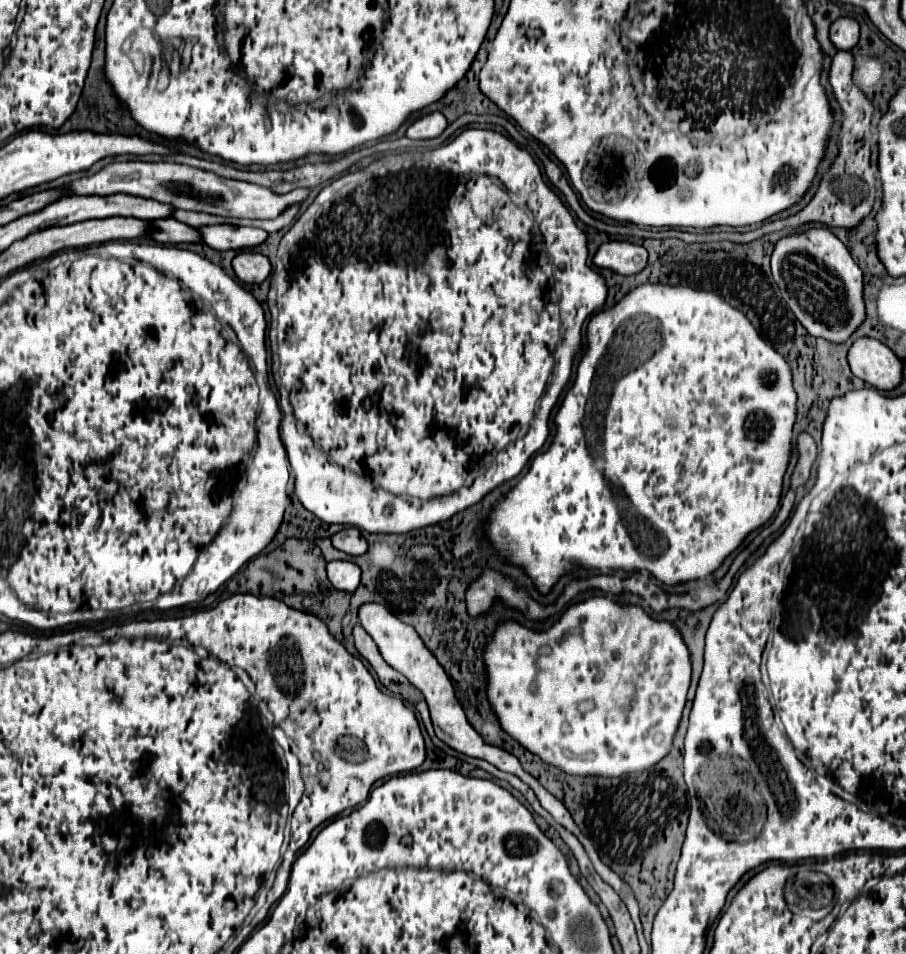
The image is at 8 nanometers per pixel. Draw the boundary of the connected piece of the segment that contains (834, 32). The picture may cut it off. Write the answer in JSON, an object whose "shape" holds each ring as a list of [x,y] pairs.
{"shape":[[[840,17],[830,27],[830,39],[838,49],[852,49],[858,43],[860,25],[856,19]]]}

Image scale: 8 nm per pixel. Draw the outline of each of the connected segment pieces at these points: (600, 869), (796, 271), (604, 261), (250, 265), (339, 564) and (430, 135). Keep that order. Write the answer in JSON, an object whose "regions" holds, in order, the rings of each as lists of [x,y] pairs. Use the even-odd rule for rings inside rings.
{"regions":[[[[366,603],[366,605],[362,605],[360,611],[358,611],[358,619],[360,619],[362,629],[364,629],[364,631],[374,639],[374,643],[378,645],[380,655],[384,657],[384,661],[386,661],[392,669],[396,669],[398,673],[402,673],[402,675],[404,675],[416,689],[420,689],[422,695],[426,697],[426,703],[428,703],[428,707],[430,707],[430,717],[434,719],[432,725],[434,725],[436,737],[442,739],[448,747],[452,747],[452,749],[456,749],[456,751],[460,751],[460,753],[464,753],[464,755],[468,755],[468,757],[484,759],[484,761],[492,763],[494,767],[498,767],[500,771],[514,773],[518,779],[522,779],[522,781],[536,793],[540,805],[554,817],[554,821],[560,823],[564,829],[568,829],[570,833],[574,833],[574,835],[578,837],[578,841],[584,845],[586,853],[590,855],[590,861],[592,861],[596,873],[620,895],[620,899],[626,903],[626,907],[628,907],[628,911],[630,911],[630,917],[632,917],[632,921],[634,921],[634,925],[636,925],[636,931],[642,931],[642,927],[640,927],[640,917],[638,917],[638,901],[636,901],[636,897],[634,897],[632,887],[630,887],[626,881],[622,881],[610,867],[606,867],[606,865],[600,861],[600,857],[596,855],[596,849],[594,849],[592,841],[586,839],[586,837],[580,833],[580,829],[576,827],[576,823],[574,823],[572,817],[568,815],[568,809],[566,809],[554,795],[548,795],[548,791],[544,791],[544,787],[540,787],[540,783],[536,783],[536,779],[532,779],[532,775],[528,775],[528,773],[520,767],[520,761],[518,761],[514,755],[508,755],[508,751],[504,751],[504,749],[500,749],[500,747],[486,745],[486,743],[482,741],[482,737],[480,737],[480,735],[474,731],[474,727],[468,723],[468,719],[466,719],[466,715],[464,715],[464,711],[462,711],[462,707],[460,707],[460,703],[458,703],[458,699],[456,699],[456,695],[454,695],[454,687],[452,687],[452,683],[450,683],[446,671],[440,667],[440,663],[436,661],[436,657],[424,647],[422,639],[420,639],[420,637],[416,635],[416,631],[414,631],[414,627],[410,627],[410,625],[406,625],[406,623],[400,623],[400,619],[396,619],[396,615],[392,615],[386,607],[382,607],[382,605],[378,605],[378,603],[372,603],[372,605]]],[[[812,227],[808,233],[780,239],[772,253],[772,275],[782,299],[812,337],[842,345],[866,319],[862,269],[846,245],[826,227]]],[[[610,241],[600,245],[592,263],[600,269],[610,269],[618,275],[630,277],[648,265],[648,251],[642,245],[626,241]]],[[[240,253],[234,257],[232,267],[234,267],[236,277],[248,285],[250,283],[262,283],[272,271],[268,257],[262,253]]],[[[330,561],[328,563],[328,579],[330,583],[340,589],[354,593],[360,585],[360,567],[352,561]]],[[[436,111],[436,113],[424,115],[424,117],[420,117],[418,121],[414,121],[414,123],[408,127],[406,137],[410,137],[410,139],[434,139],[434,137],[438,137],[446,127],[448,127],[446,117],[444,117],[440,111]]]]}

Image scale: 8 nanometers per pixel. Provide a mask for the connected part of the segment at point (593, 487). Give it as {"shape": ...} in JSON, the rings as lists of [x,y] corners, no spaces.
{"shape":[[[644,283],[644,285],[638,285],[634,289],[630,289],[614,307],[610,309],[604,309],[604,311],[598,311],[590,321],[588,321],[588,327],[586,327],[586,351],[584,355],[580,357],[578,361],[578,367],[576,367],[576,379],[572,383],[572,387],[566,391],[562,403],[560,403],[560,409],[554,417],[554,425],[556,425],[556,435],[548,447],[548,451],[540,453],[528,473],[518,481],[516,487],[508,489],[494,505],[492,505],[492,515],[488,517],[488,523],[484,525],[482,533],[484,537],[492,543],[492,549],[496,551],[496,555],[500,555],[502,559],[506,559],[508,563],[524,569],[524,573],[530,577],[530,581],[534,583],[534,587],[538,589],[538,593],[542,595],[548,595],[552,591],[552,587],[558,583],[560,577],[568,575],[574,567],[586,567],[586,569],[596,569],[596,571],[624,571],[624,573],[632,573],[632,571],[648,571],[656,581],[660,581],[662,585],[666,587],[674,587],[674,585],[680,585],[680,583],[688,583],[688,581],[694,581],[694,579],[702,579],[706,575],[712,575],[720,565],[722,561],[734,553],[740,543],[752,533],[756,531],[758,527],[762,527],[770,517],[772,513],[776,511],[778,503],[780,503],[780,495],[782,495],[782,485],[784,485],[784,473],[788,469],[788,463],[790,463],[790,457],[792,457],[792,429],[794,429],[794,423],[796,423],[796,401],[798,401],[798,395],[792,387],[792,371],[790,371],[790,365],[788,361],[774,349],[770,347],[760,335],[758,331],[752,327],[750,319],[730,307],[722,297],[718,297],[716,293],[712,291],[700,291],[700,289],[692,289],[692,287],[684,287],[684,285],[664,285],[664,283]]]}

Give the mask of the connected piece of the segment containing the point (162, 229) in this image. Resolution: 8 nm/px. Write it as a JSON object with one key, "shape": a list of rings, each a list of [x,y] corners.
{"shape":[[[176,219],[152,221],[150,237],[158,243],[200,243],[200,231]]]}

